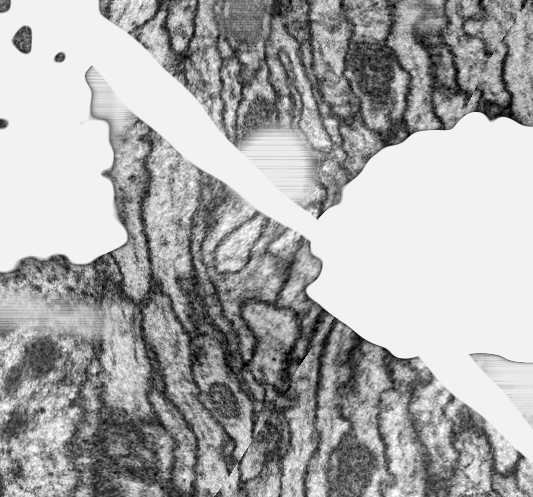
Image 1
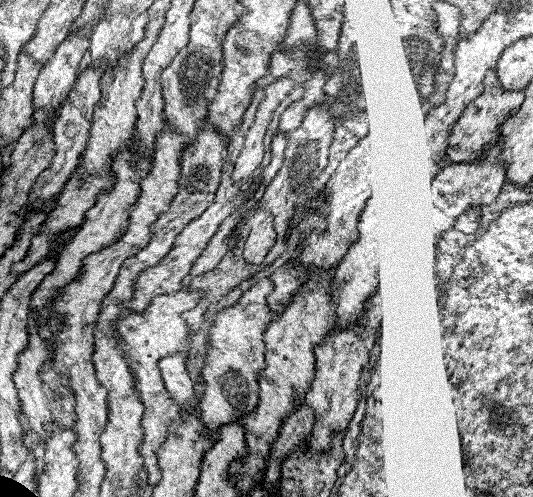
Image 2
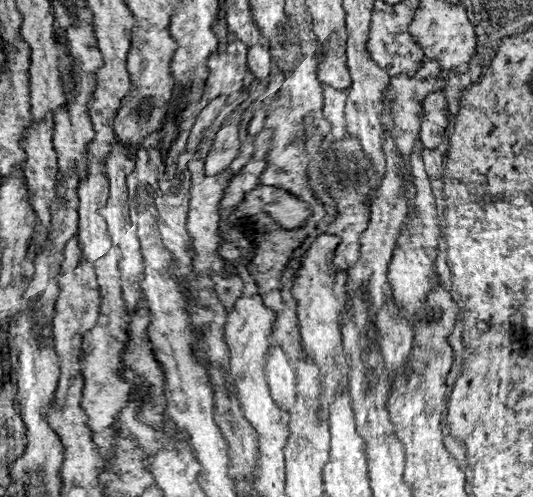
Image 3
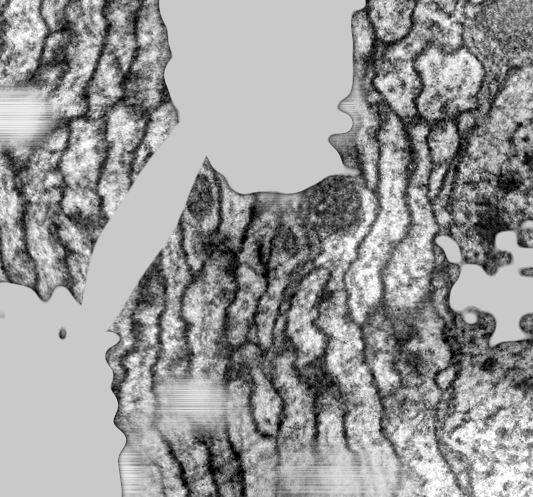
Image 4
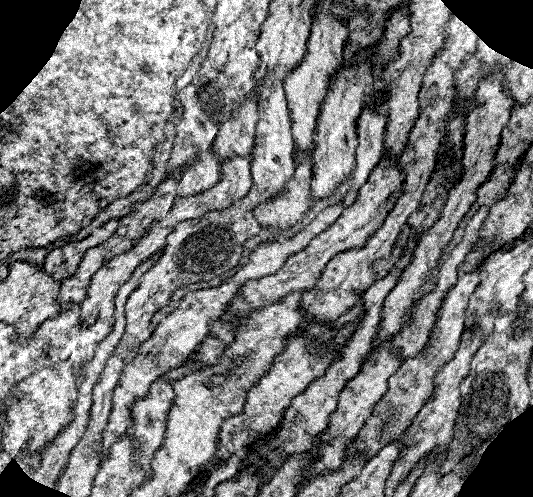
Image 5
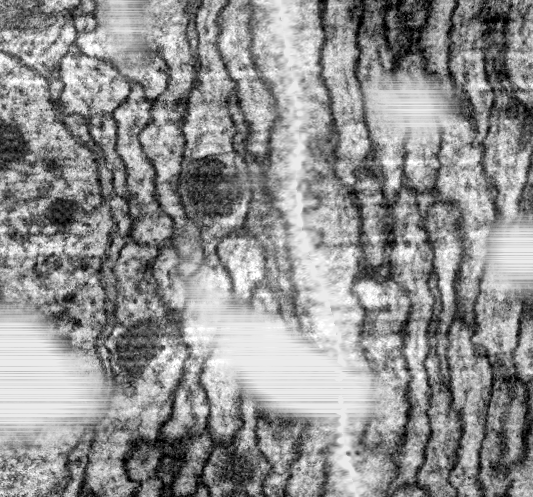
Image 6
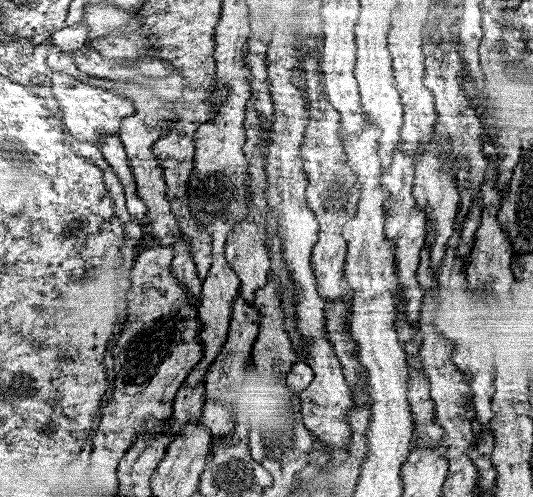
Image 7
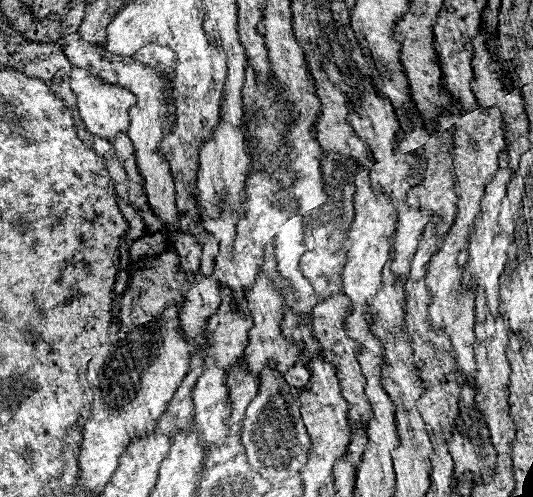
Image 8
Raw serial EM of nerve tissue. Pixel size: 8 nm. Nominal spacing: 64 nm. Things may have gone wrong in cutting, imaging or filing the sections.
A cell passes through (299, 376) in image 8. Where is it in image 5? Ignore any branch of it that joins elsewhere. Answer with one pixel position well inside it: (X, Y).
(370, 130)

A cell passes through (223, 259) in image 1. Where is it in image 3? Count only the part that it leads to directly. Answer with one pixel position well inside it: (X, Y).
(266, 200)

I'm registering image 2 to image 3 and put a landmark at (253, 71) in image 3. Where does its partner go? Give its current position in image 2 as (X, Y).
(318, 71)

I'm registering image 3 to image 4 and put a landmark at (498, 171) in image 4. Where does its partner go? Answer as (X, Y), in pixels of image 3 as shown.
(487, 144)

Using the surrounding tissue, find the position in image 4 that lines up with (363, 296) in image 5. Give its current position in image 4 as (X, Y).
(189, 264)

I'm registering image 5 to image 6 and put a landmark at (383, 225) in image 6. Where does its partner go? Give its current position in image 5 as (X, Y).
(358, 334)

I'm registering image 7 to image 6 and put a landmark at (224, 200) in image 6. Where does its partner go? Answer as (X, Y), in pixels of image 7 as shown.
(224, 209)

